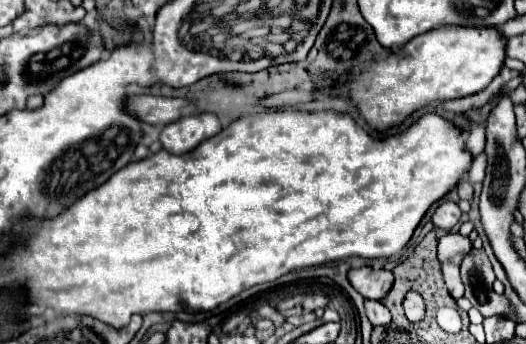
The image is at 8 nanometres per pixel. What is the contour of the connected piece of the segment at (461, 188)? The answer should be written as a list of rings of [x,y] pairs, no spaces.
[[[467,175],[462,178],[460,183],[458,183],[455,187],[455,191],[458,193],[460,199],[468,200],[470,202],[473,200],[474,188],[469,182]]]

